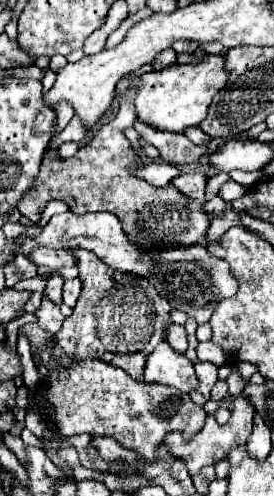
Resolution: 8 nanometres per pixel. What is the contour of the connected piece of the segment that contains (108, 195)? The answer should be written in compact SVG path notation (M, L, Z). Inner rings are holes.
M122 99L116 119L102 125L98 133L76 151L74 157L62 159L58 155L58 149L52 149L48 145L38 181L34 183L30 193L22 197L22 201L18 203L18 211L34 223L38 223L38 215L50 199L62 199L74 213L110 211L122 221L122 227L126 229L130 241L134 241L134 245L142 253L160 253L178 245L190 247L194 243L200 243L200 239L206 237L206 229L210 227L210 217L204 209L206 201L194 201L192 197L178 193L178 189L174 189L172 185L154 187L128 171L128 165L140 163L140 157L132 153L130 143L124 135L126 127L134 127L134 121L134 105Z

